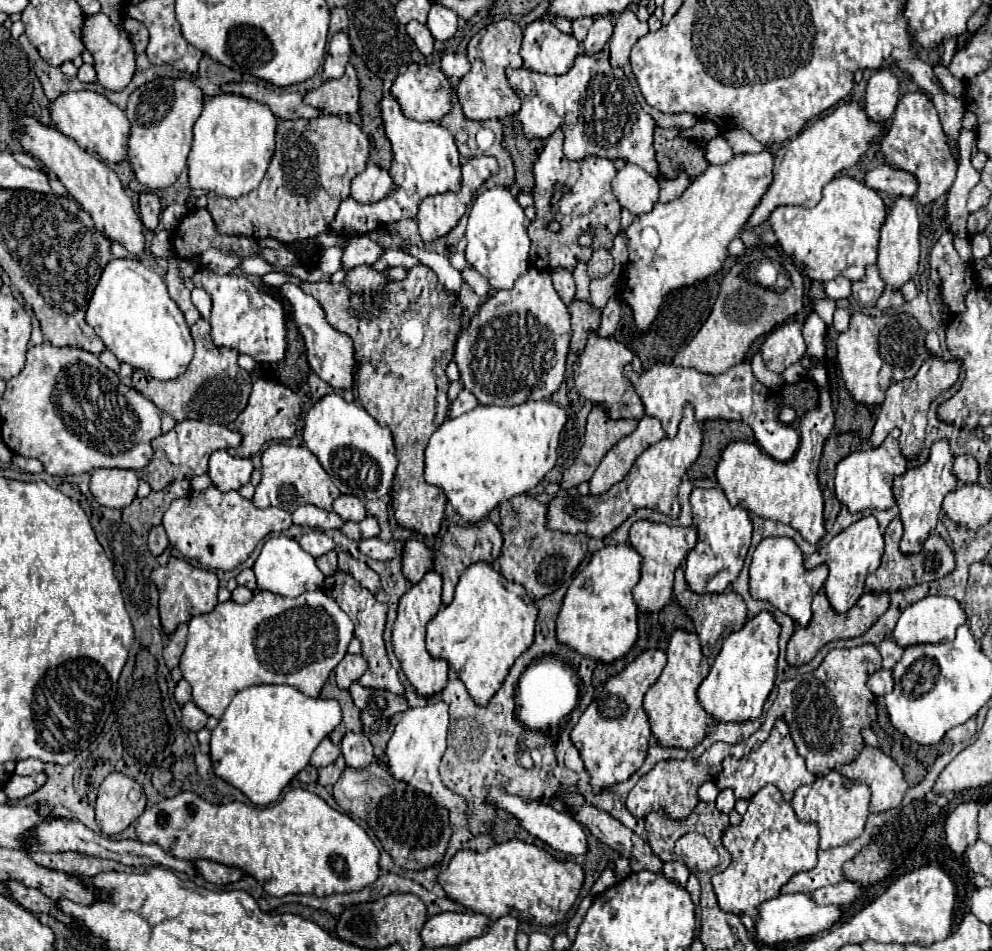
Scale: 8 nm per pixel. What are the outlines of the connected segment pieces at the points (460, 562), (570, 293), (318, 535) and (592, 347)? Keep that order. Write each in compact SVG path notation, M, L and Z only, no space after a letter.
M485 520L475 526L457 526L457 524L449 526L447 532L443 534L441 546L427 546L425 542L421 542L417 538L409 538L403 548L403 574L407 576L407 580L411 584L415 584L423 578L423 574L427 570L437 570L443 576L443 602L447 604L453 598L453 590L457 586L459 574L463 572L463 568L467 568L471 562L479 562L479 560L493 562L501 552L501 542L503 542L501 532L491 520Z
M555 268L551 272L551 278L553 278L553 286L557 290L557 294L561 296L561 300L565 304L569 304L573 298L575 298L575 282L573 282L573 274L569 270L563 270L563 268Z
M309 530L307 534L303 534L301 536L301 540L299 540L299 544L301 544L301 548L305 550L305 552L309 552L311 556L323 556L323 554L327 554L329 550L333 550L333 538L329 538L325 532L321 532L321 530Z
M591 332L583 354L579 354L577 358L577 366L573 366L575 390L583 398L603 406L611 418L641 418L645 414L645 408L639 394L635 392L633 382L623 374L625 364L633 364L633 368L639 368L641 360L623 342L617 342L615 338L601 338L597 336L597 332Z

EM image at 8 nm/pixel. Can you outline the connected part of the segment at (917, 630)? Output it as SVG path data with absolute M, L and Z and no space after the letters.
M925 596L923 600L905 608L901 618L897 620L897 626L893 630L893 638L903 648L909 644L915 644L915 642L945 642L945 640L955 638L955 630L965 622L967 622L965 610L955 598L951 598L951 596Z

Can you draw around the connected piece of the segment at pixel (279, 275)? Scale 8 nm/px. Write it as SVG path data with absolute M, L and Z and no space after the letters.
M271 272L261 277L262 282L268 287L280 287L284 283L291 283L299 286L301 280L293 275L282 272Z

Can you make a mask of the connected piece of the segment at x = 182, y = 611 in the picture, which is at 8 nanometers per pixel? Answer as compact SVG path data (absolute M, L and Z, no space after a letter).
M175 556L169 558L167 566L159 566L151 572L151 580L157 584L159 592L159 614L161 614L161 626L167 634L175 632L175 628L183 622L189 622L193 616L211 612L219 602L217 602L217 588L219 580L215 572L203 570L197 566L191 566L185 560L179 560Z

